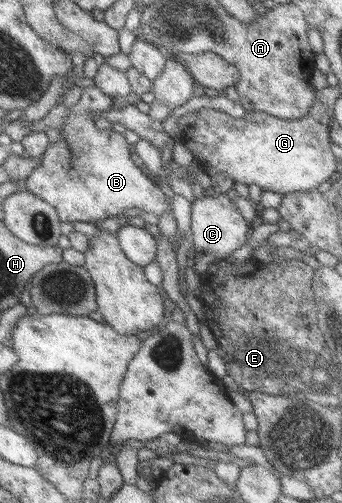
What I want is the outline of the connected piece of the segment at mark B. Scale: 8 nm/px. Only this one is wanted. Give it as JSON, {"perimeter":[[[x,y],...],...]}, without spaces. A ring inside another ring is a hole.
{"perimeter":[[[93,84],[84,87],[78,103],[68,106],[71,114],[65,120],[65,125],[59,128],[62,140],[49,144],[42,156],[44,158],[42,165],[36,167],[25,181],[24,191],[44,200],[46,204],[52,205],[61,222],[96,224],[97,220],[122,215],[124,211],[131,208],[154,214],[158,219],[171,211],[170,201],[166,200],[168,198],[167,189],[154,183],[145,171],[134,164],[130,154],[131,145],[126,142],[124,134],[112,129],[98,129],[95,121],[91,119],[93,112],[107,111],[111,108],[114,103],[112,100],[112,97],[106,96]]]}

